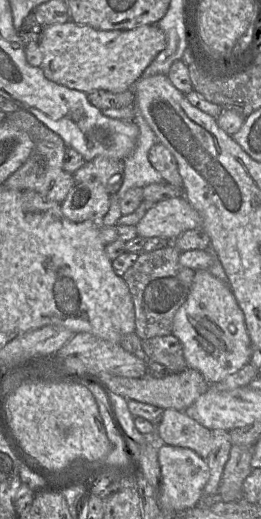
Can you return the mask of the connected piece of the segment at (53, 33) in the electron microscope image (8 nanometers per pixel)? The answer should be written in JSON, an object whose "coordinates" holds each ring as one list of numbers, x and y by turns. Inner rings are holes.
{"coordinates":[[73,21,45,26,39,41,45,77,89,94,104,90,122,93,132,88,154,58,166,48,167,38,157,24,131,30,97,30]]}

